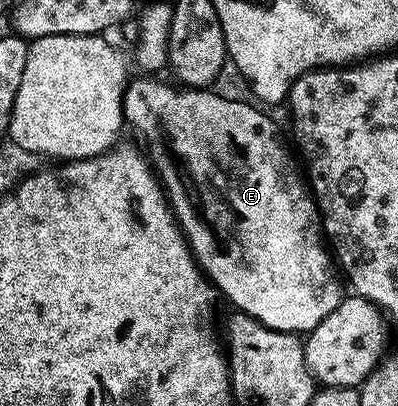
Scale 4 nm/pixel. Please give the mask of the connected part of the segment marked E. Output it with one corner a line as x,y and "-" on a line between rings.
159,77
143,78
147,79
133,80
134,78
132,78
124,86
123,118
126,126
128,128
132,127
143,138
144,144
142,143
142,146
145,148
145,158
151,164
165,192
165,198
171,208
171,214
179,222
179,227
191,247
191,254
195,256
196,263
205,272
207,278
211,280
214,290
222,298
224,295
235,306
232,308
236,312
253,317
258,323
274,331
309,333
325,317
329,317
329,313
333,313
333,309
337,309
337,305
345,297
345,287
341,282
340,272
333,262
332,252
325,242
319,204
316,203
315,196
311,194
300,168
299,171
295,168
295,163
291,160
290,153
283,148
282,141
275,136
274,121
266,119
258,111
258,109
260,110
258,106
255,106
256,108
243,107
241,100
226,99
225,96
211,91
215,89
180,89
178,86
175,86
175,88
170,87
167,83
162,83

